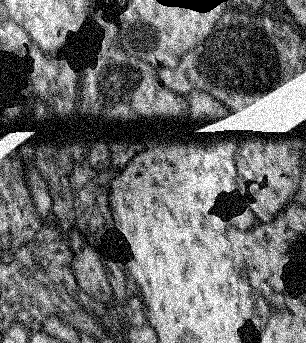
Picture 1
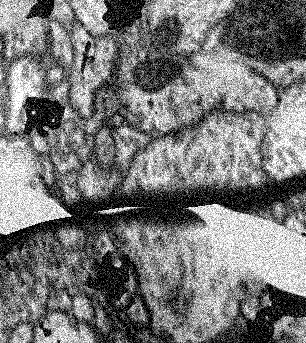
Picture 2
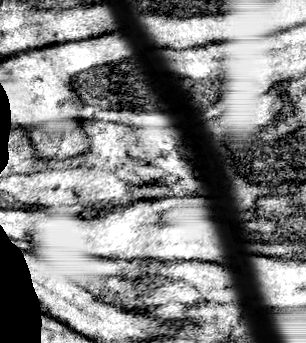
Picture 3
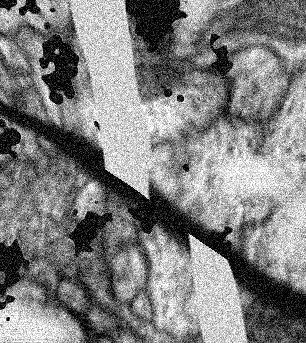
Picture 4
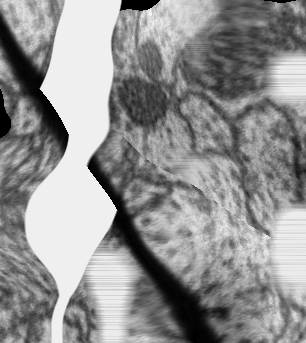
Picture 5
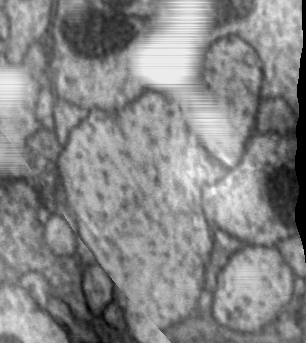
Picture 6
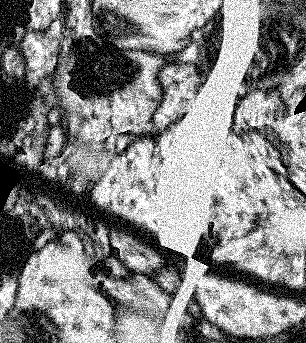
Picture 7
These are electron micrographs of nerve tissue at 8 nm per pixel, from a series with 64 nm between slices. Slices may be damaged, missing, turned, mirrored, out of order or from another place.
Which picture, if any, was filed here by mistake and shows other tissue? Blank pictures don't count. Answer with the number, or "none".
3

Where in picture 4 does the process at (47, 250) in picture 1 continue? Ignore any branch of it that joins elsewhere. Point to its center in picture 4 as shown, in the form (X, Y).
(26, 214)

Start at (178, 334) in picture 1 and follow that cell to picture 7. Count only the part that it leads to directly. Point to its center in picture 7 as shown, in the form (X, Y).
(220, 222)

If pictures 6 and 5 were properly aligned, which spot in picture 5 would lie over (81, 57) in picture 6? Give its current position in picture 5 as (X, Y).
(137, 124)

